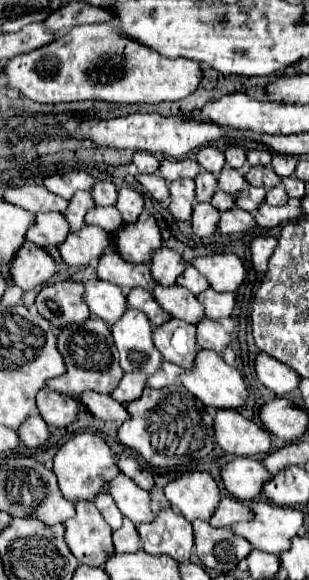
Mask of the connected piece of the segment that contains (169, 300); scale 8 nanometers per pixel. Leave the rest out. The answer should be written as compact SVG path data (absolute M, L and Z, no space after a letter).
M156 284L152 294L162 304L162 308L170 312L174 318L186 320L188 324L198 324L204 318L204 306L198 302L198 298L190 290L182 286L162 288L160 284Z

